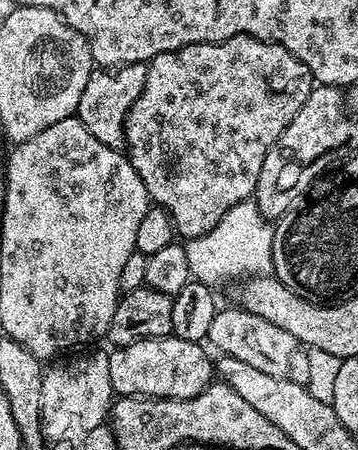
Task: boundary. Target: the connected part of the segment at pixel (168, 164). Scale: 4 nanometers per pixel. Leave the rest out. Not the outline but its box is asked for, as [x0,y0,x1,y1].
[125,36,312,238]

